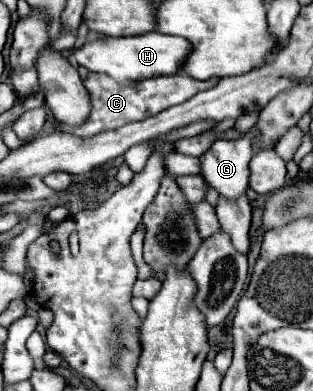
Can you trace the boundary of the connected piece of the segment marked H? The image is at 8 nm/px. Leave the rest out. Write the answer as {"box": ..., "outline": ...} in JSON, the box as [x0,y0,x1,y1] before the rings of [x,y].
{"box":[75,31,191,79],"outline":[[[155,31],[135,35],[135,37],[103,37],[87,41],[83,47],[75,49],[75,59],[81,67],[93,71],[93,73],[105,73],[113,79],[149,79],[159,75],[173,75],[181,61],[191,51],[189,41],[181,37],[169,37]]]}

